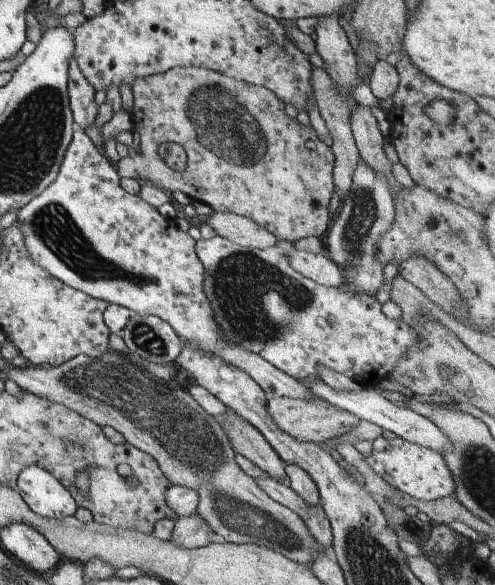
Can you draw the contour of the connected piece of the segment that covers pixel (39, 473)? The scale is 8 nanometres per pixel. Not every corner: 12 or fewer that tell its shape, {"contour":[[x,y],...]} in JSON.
{"contour":[[40,465],[17,477],[23,501],[59,521],[75,515],[70,490]]}

